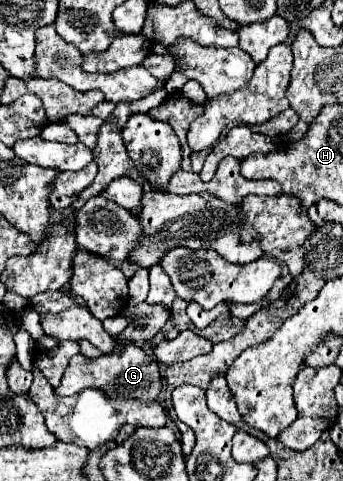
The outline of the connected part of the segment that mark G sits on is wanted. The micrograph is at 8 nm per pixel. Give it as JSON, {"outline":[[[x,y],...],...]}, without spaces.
{"outline":[[[126,345],[120,353],[102,355],[96,359],[88,359],[84,355],[74,355],[62,375],[60,387],[56,387],[54,391],[56,391],[56,395],[68,397],[68,395],[76,395],[78,391],[84,391],[88,387],[100,389],[112,399],[140,399],[140,401],[156,399],[162,391],[158,361],[154,357],[150,357],[138,345]]]}

